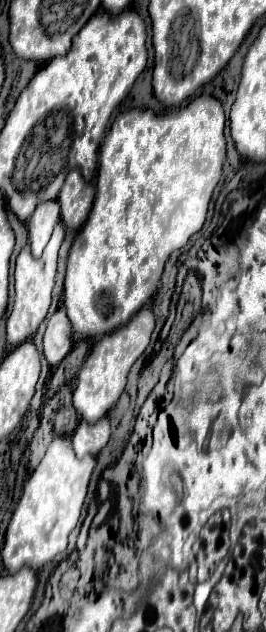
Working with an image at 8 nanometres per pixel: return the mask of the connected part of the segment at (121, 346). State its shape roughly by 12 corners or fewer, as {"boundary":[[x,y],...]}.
{"boundary":[[146,305],[104,335],[78,371],[74,409],[88,423],[114,407],[150,343]]}

